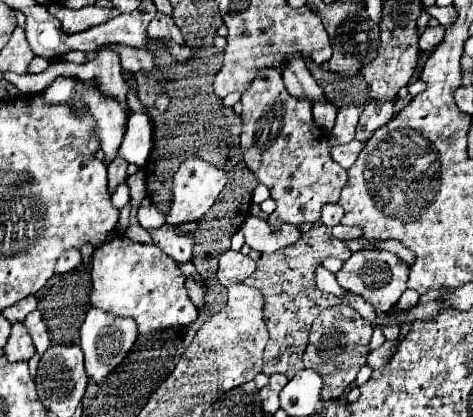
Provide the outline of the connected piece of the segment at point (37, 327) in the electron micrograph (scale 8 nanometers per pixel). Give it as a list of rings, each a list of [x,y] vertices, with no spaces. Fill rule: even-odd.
[[[32,311],[32,313],[26,317],[24,325],[26,325],[26,329],[28,329],[28,333],[30,333],[30,337],[32,337],[34,345],[36,345],[38,355],[44,355],[44,353],[48,351],[48,347],[50,347],[50,339],[48,339],[46,325],[44,325],[44,321],[42,321],[40,311]]]

